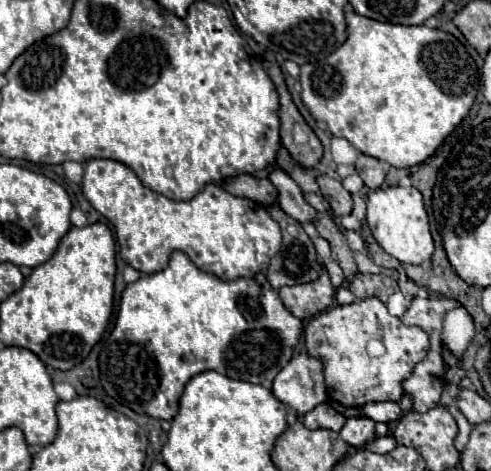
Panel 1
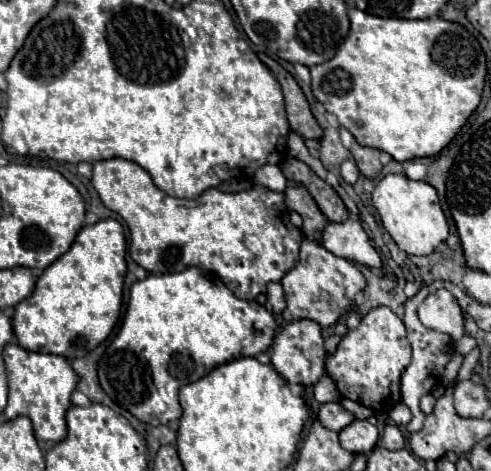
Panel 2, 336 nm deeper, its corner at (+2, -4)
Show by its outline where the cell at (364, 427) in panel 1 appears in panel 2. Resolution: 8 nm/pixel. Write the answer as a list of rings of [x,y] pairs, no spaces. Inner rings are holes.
[[[354,420],[340,432],[340,444],[352,454],[366,454],[378,442],[378,430],[368,420]]]

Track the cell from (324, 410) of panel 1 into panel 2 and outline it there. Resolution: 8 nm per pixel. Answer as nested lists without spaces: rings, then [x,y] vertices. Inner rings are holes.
[[[330,402],[330,404],[322,404],[320,406],[318,420],[320,420],[320,424],[324,428],[340,432],[342,428],[346,428],[354,420],[354,416],[348,410],[344,410],[338,402]]]

